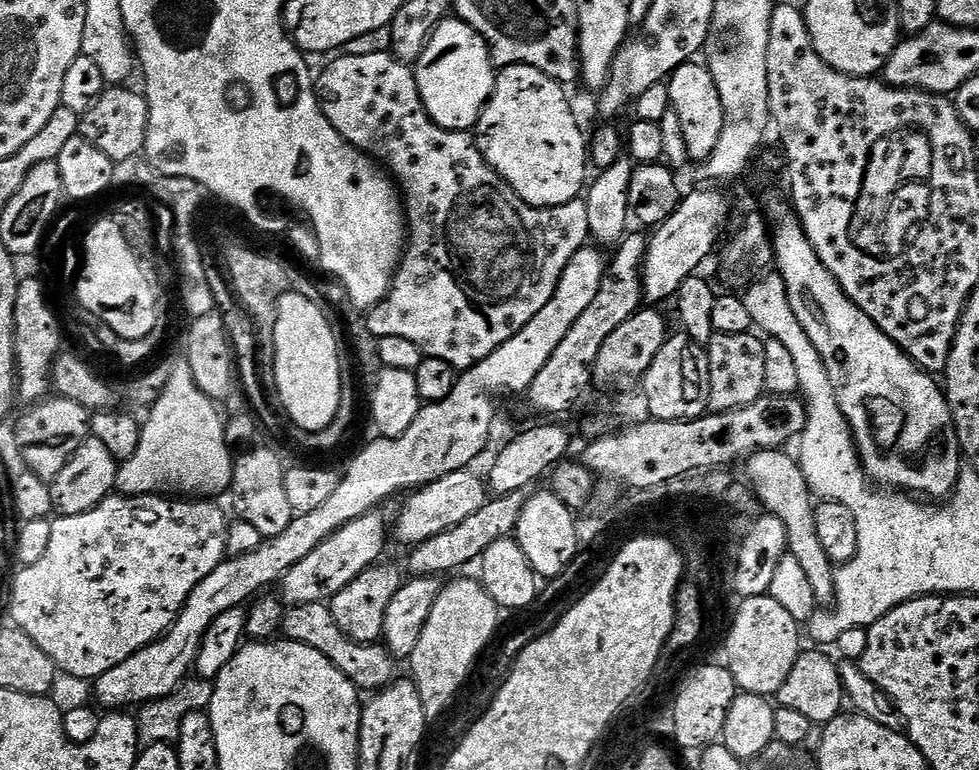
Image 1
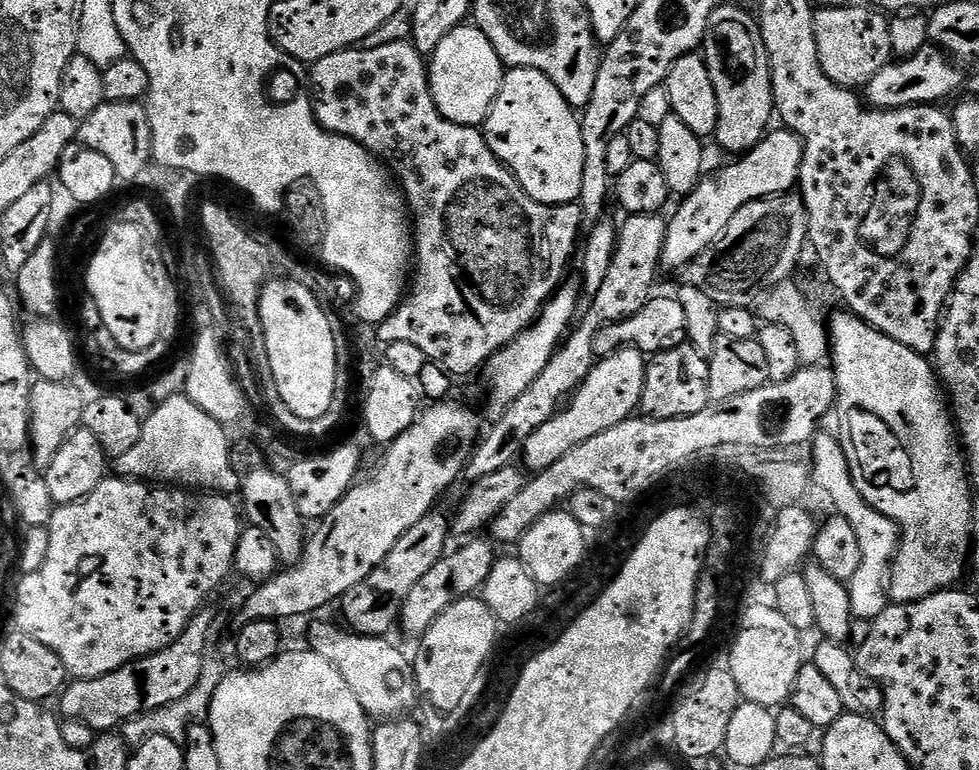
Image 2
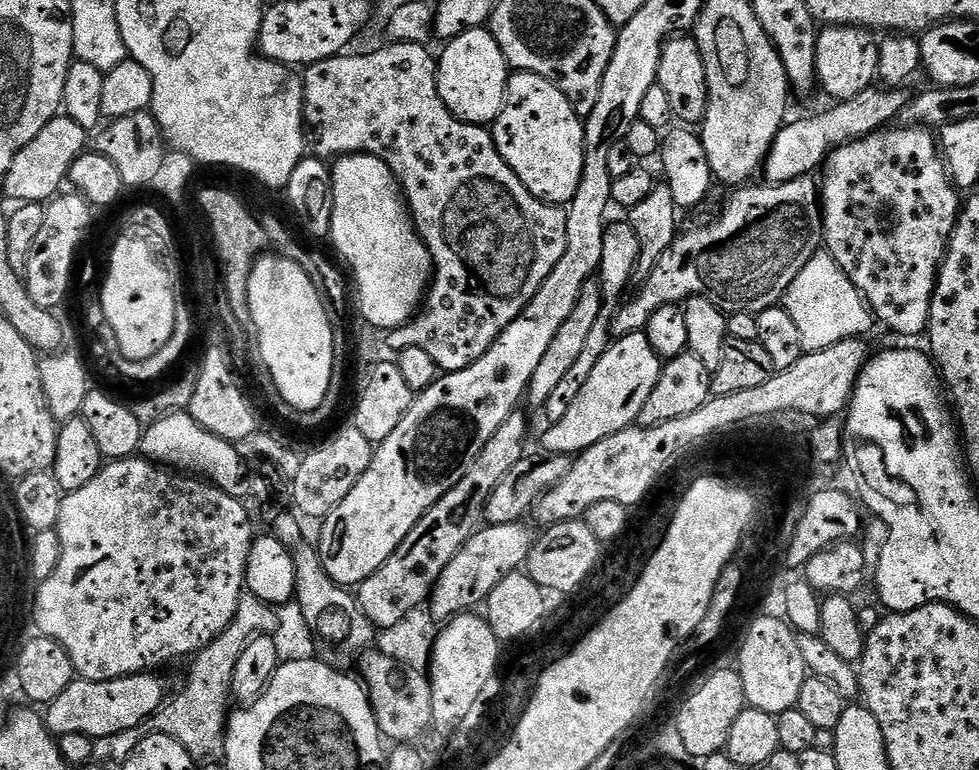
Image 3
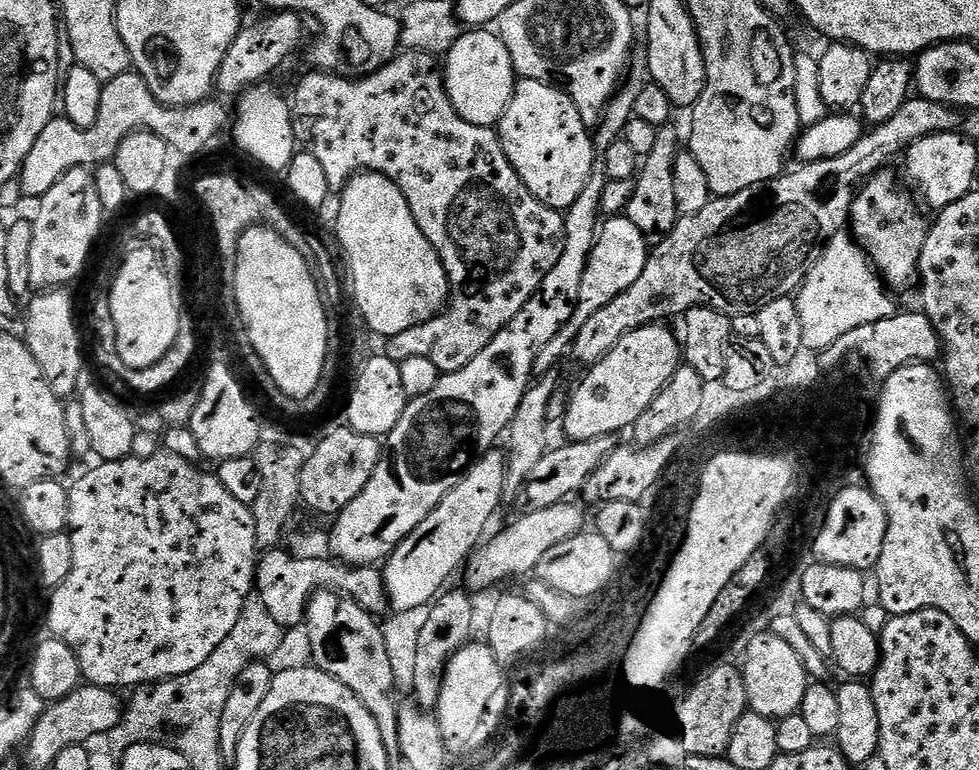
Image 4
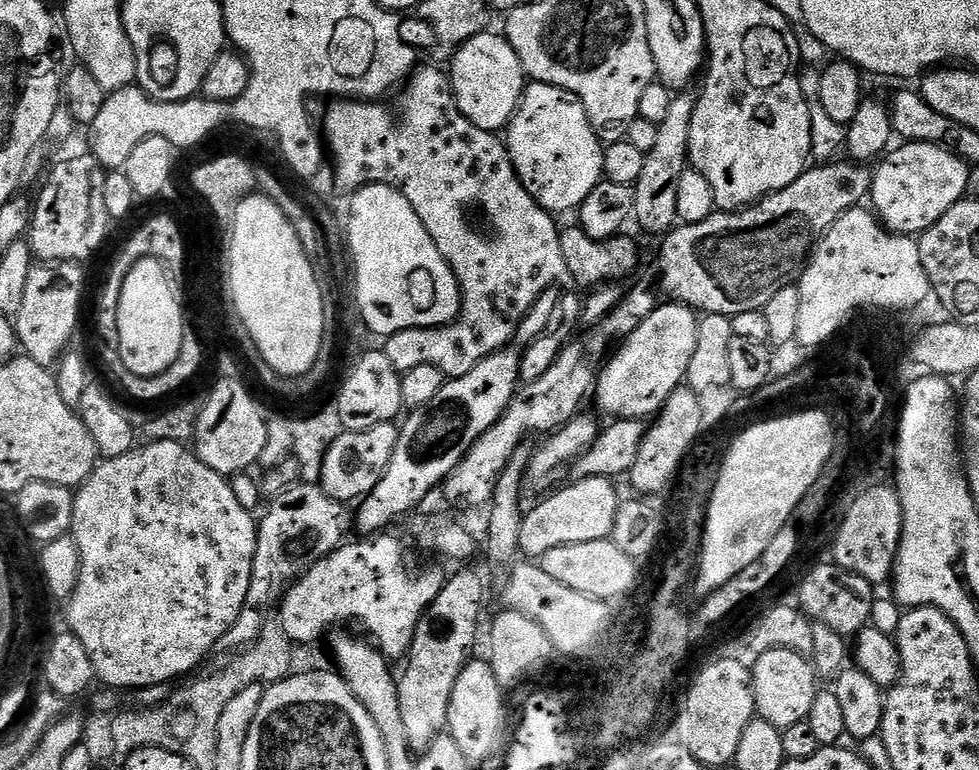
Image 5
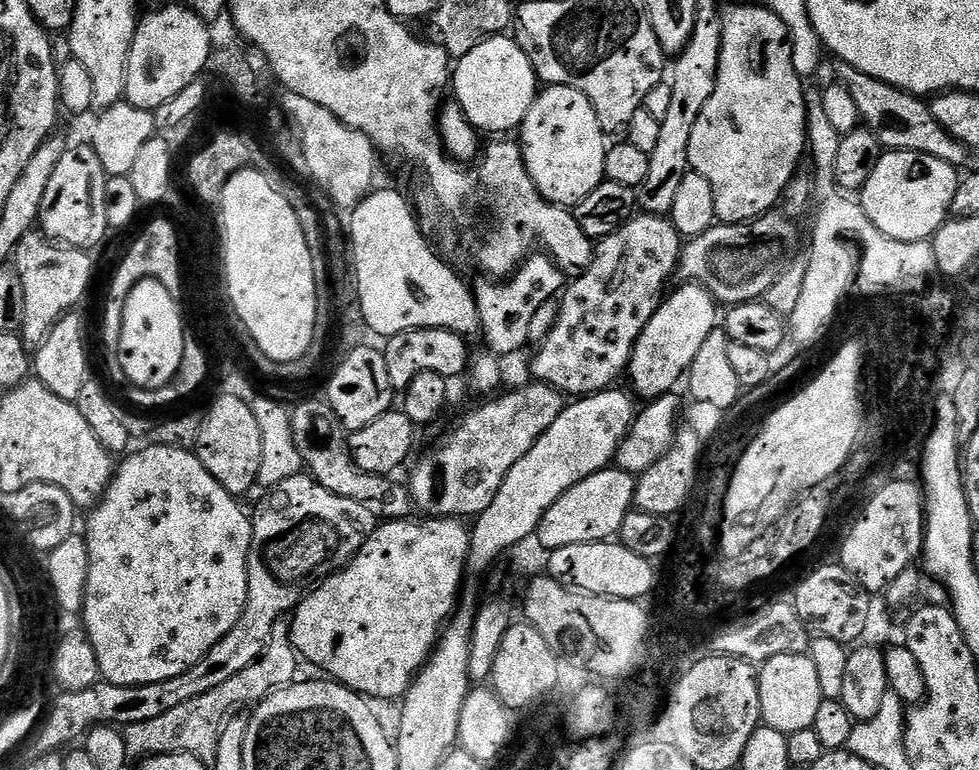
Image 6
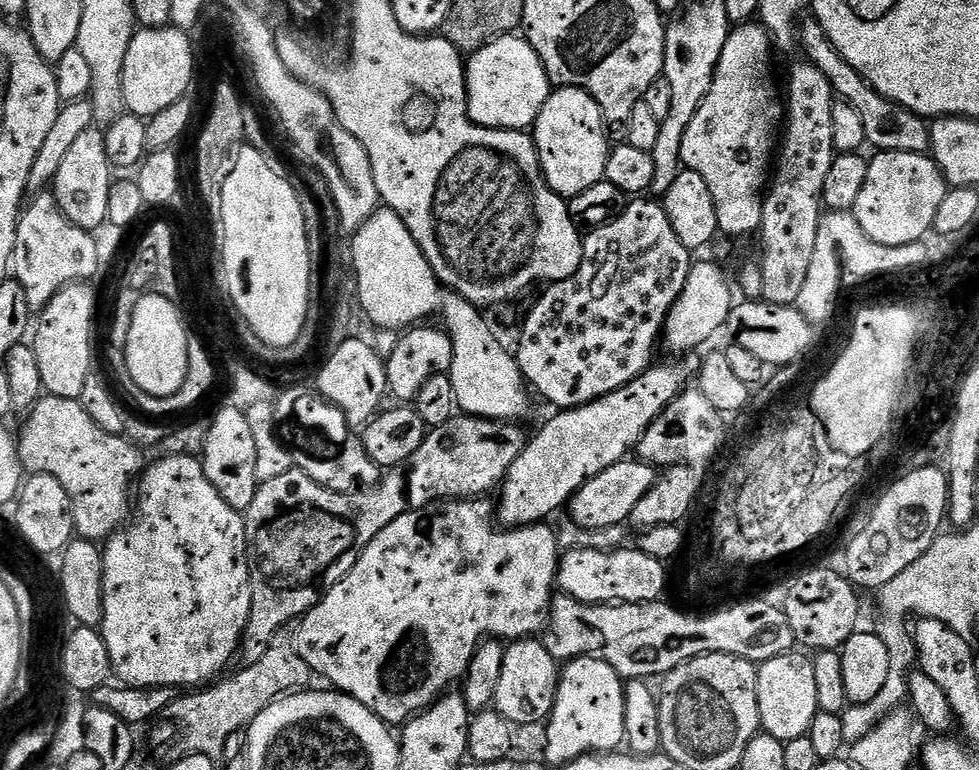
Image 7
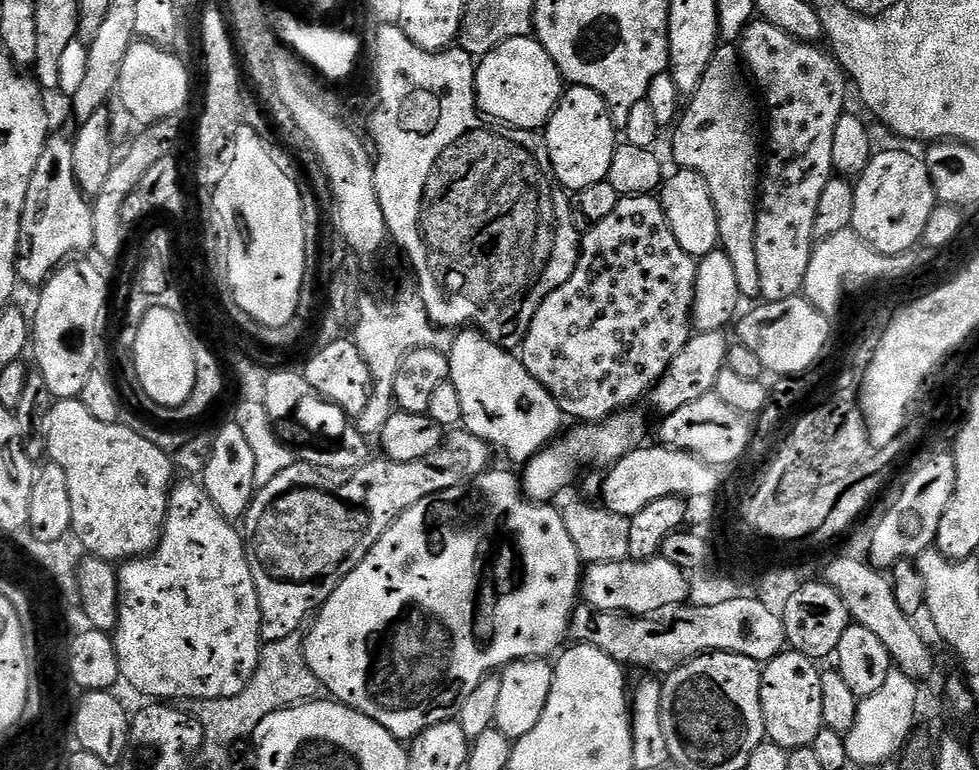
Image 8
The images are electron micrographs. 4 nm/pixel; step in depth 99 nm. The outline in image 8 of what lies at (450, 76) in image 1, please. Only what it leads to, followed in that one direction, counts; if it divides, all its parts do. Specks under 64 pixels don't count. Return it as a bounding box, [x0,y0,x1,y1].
[476,36,566,132]

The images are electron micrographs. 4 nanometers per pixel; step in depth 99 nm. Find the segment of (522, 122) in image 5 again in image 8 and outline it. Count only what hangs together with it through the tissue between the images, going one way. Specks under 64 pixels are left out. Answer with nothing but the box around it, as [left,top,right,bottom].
[542,87,618,194]

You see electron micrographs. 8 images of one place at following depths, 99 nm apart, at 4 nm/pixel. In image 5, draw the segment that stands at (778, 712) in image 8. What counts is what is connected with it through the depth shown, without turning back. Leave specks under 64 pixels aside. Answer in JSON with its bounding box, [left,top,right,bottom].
[751,648,818,730]

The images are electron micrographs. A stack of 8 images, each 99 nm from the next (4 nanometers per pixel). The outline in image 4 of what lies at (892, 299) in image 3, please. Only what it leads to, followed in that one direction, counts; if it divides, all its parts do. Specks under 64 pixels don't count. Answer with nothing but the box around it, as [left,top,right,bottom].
[850,170,930,294]

